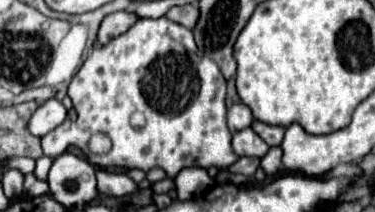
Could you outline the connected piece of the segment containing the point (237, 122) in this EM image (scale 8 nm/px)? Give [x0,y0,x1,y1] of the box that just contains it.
[227,103,253,133]

